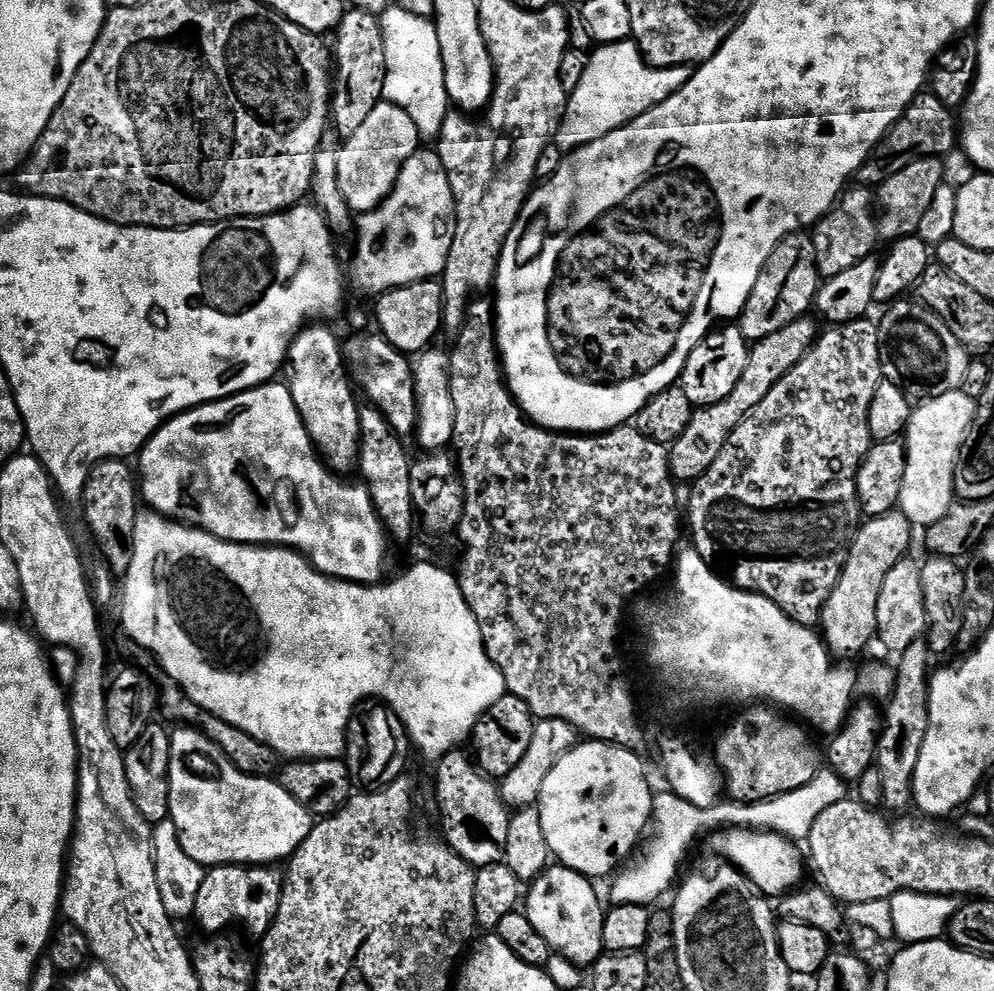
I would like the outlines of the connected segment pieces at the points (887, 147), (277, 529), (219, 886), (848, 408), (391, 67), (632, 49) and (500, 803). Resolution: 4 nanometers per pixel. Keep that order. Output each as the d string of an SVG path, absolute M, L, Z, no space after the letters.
M925 90L914 98L914 102L904 112L904 117L888 131L888 134L882 138L882 142L874 149L868 161L860 167L858 180L864 186L879 186L884 184L892 177L898 174L898 170L906 170L906 166L910 166L910 162L921 160L927 156L935 156L937 158L947 157L947 152L958 144L958 116L948 105L943 104L939 98L931 91Z
M269 382L260 384L245 392L227 396L225 400L214 400L211 404L201 404L188 412L181 412L173 416L167 424L156 431L147 444L140 449L138 461L138 492L149 509L159 512L169 520L179 520L182 524L191 524L193 528L201 528L203 532L214 534L223 540L235 544L258 544L261 546L283 546L291 548L293 552L300 553L304 559L309 560L319 572L332 576L336 580L349 580L351 584L377 585L385 579L384 563L388 560L388 544L390 537L384 530L384 524L376 513L374 502L370 498L367 488L363 483L347 484L347 479L341 478L337 473L329 470L320 453L316 451L310 434L298 414L298 406L294 406L294 398L290 398L287 383Z
M220 864L209 867L204 873L202 886L198 886L192 916L197 926L205 928L208 934L215 933L212 932L215 928L224 928L227 924L244 924L246 931L264 934L278 914L280 889L283 886L284 877L276 866Z
M868 318L851 320L848 324L829 327L827 329L829 332L825 336L823 333L817 339L812 349L802 358L802 362L798 362L794 370L787 372L782 382L778 382L778 386L774 386L774 390L770 390L770 394L766 394L766 398L762 398L762 402L758 402L758 406L754 406L754 410L750 410L750 414L737 424L725 448L718 454L718 458L714 459L714 464L691 485L692 501L688 504L688 512L686 508L687 523L688 520L692 523L691 543L713 570L722 570L723 575L737 588L764 596L778 605L791 620L797 620L799 624L810 629L815 629L820 623L820 616L824 612L826 602L838 582L840 573L844 571L848 547L856 536L856 529L862 523L860 499L856 493L856 475L874 443L868 425L868 415L870 402L874 402L874 390L878 390L882 379L880 329L870 321L871 319Z
M393 6L380 16L386 42L386 86L384 100L397 104L418 127L421 139L437 139L442 122L448 117L450 101L446 90L442 46L438 46L438 30L427 16L412 14L410 10Z
M631 38L617 44L599 45L595 50L596 53L591 53L587 57L585 73L581 82L578 83L576 89L568 92L568 105L554 137L554 143L565 154L574 152L606 134L618 130L623 124L628 124L634 118L646 114L646 110L666 102L666 98L675 94L693 74L693 69L688 66L683 68L656 68L649 64L644 55L640 53L640 48L636 45L635 40Z
M453 750L448 752L435 765L436 768L436 800L440 803L440 820L444 823L445 832L443 839L449 848L458 853L467 864L479 870L491 864L503 861L504 847L506 846L506 830L510 819L509 809L500 794L497 785L489 777L480 771L474 763L473 757L462 752L464 750Z

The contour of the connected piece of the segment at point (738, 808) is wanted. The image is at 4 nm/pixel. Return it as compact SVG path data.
M822 770L810 782L806 782L806 786L798 786L798 790L772 796L769 800L757 800L753 805L717 802L710 807L700 808L670 790L657 791L653 795L652 804L654 836L646 848L643 860L634 868L623 869L613 879L615 882L610 892L611 903L650 906L662 894L668 890L670 892L686 852L704 832L711 833L729 827L751 828L779 832L793 842L807 841L814 822L818 820L818 814L845 800L849 795L848 788L849 785L837 772Z

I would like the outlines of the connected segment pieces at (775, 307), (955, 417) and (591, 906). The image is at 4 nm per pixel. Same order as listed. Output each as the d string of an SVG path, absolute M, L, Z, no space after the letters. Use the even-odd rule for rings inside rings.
M803 231L793 232L777 246L774 254L770 254L766 266L758 274L758 282L754 282L754 290L750 290L750 298L738 317L741 334L755 342L774 334L774 330L782 330L782 326L790 326L790 322L799 316L809 315L821 283L811 235Z
M961 390L931 396L913 407L906 433L906 478L902 478L898 508L917 529L931 528L934 522L946 517L946 512L953 506L956 464L976 417L977 401L973 397L971 400L966 393Z
M549 866L545 868L543 874L541 874L536 880L531 881L529 890L526 892L526 900L528 896L528 908L526 907L526 915L530 922L533 924L535 930L538 930L538 934L542 936L548 943L553 953L559 954L567 959L570 963L577 966L591 966L596 963L598 957L604 952L604 943L602 942L602 926L604 925L604 914L606 911L605 905L600 905L600 896L596 893L596 888L589 877L584 876L581 872L575 872L572 868L566 868L563 866Z

